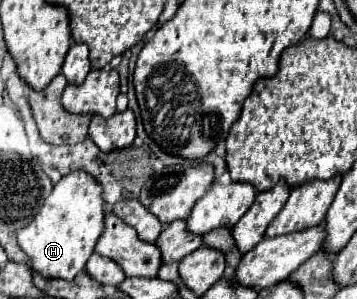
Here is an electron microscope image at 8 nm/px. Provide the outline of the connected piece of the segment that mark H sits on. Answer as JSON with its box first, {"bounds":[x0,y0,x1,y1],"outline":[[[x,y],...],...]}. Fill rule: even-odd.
{"bounds":[17,171,103,279],"outline":[[[75,171],[61,177],[35,219],[17,231],[19,247],[29,255],[31,269],[45,279],[75,279],[75,275],[85,269],[103,231],[103,203],[101,185],[89,173]]]}

